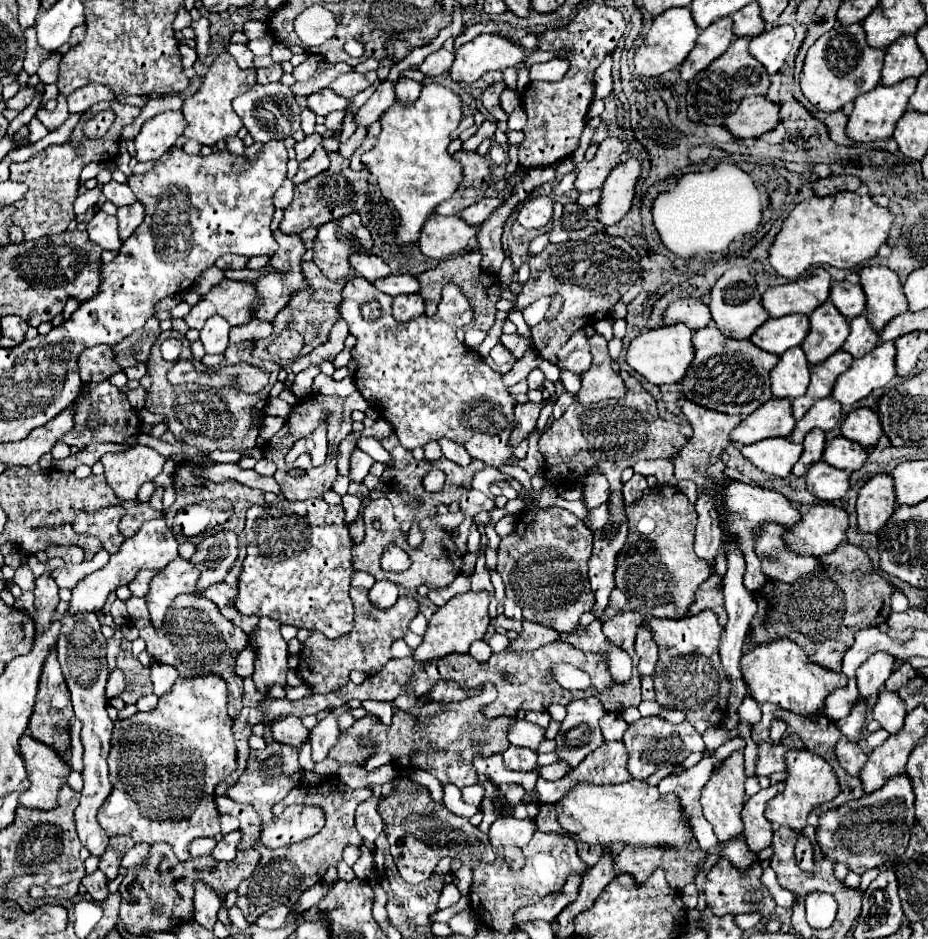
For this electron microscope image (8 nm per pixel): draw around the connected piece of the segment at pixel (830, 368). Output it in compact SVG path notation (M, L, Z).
M838 350L836 354L832 354L822 364L812 366L812 380L810 380L808 392L792 402L792 414L796 420L800 420L806 414L806 410L812 408L812 404L816 400L822 400L822 398L832 394L832 388L834 388L838 376L850 368L852 360L854 358L848 352Z

